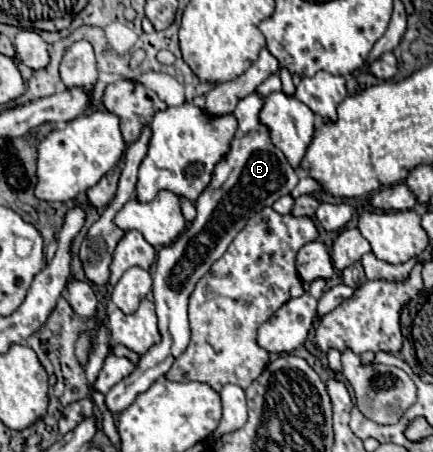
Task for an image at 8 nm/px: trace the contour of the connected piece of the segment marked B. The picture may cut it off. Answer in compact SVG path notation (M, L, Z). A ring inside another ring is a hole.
M256 93L244 97L236 105L234 117L238 119L238 131L234 135L230 151L216 165L210 185L194 203L198 213L196 219L190 223L190 227L186 227L186 231L180 233L176 241L158 251L156 269L152 275L152 293L162 341L156 343L146 355L142 355L136 369L106 393L106 407L112 413L122 413L122 409L128 409L140 393L146 393L146 389L150 389L150 385L160 379L160 375L164 377L168 373L176 357L182 355L190 341L186 307L198 279L210 271L212 263L222 257L222 253L226 253L228 245L250 217L260 213L264 207L272 207L278 197L288 195L298 183L296 169L286 161L284 153L272 145L268 129L260 123L260 107L262 99Z

